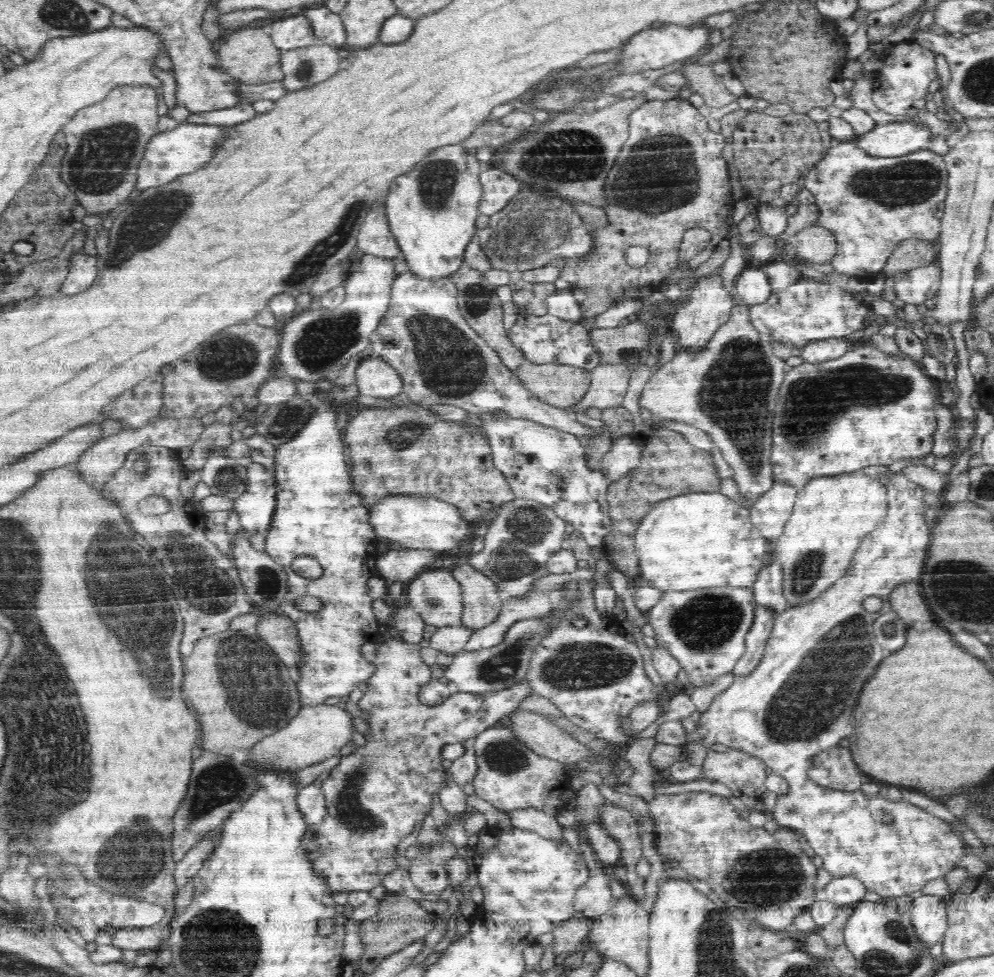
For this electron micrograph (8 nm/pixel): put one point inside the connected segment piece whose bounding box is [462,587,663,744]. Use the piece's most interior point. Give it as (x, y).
(593, 675)

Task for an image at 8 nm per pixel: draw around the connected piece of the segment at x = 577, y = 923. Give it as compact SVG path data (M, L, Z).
M572 917L570 920L566 920L556 926L551 931L554 935L553 945L551 945L554 955L558 957L575 953L578 944L586 941L593 922L594 919L592 918Z

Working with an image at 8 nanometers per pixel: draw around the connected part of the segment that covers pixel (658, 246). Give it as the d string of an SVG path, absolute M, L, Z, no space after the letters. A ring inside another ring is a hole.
M680 97L670 100L646 101L634 110L627 118L630 138L621 148L616 164L608 172L604 184L604 196L610 200L604 206L608 218L606 226L591 230L594 248L576 262L567 260L559 277L569 282L571 288L583 288L591 293L616 296L616 298L649 297L660 289L664 278L668 278L680 261L678 247L682 236L690 228L705 228L711 233L711 241L706 248L687 260L687 268L698 268L712 258L714 250L721 240L726 239L729 232L727 218L729 210L735 205L728 176L727 161L722 151L729 138L722 133L714 133L706 123L704 116L688 100ZM630 247L644 247L650 251L648 262L641 267L627 264L625 252Z

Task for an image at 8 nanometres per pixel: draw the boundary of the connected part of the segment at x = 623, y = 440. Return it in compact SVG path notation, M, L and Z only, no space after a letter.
M622 435L616 438L610 452L602 458L600 473L608 477L610 484L625 478L630 473L630 469L638 466L642 456L642 443L638 442L638 438L640 436L637 435Z

